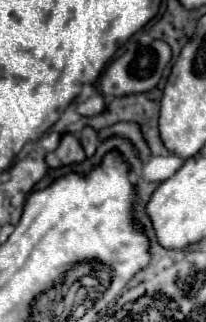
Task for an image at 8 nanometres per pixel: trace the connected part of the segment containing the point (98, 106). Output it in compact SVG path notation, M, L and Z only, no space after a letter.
M93 94L91 98L87 98L85 102L81 102L77 106L77 112L83 116L97 116L97 114L105 112L105 108L107 108L107 104L105 104L103 94Z

